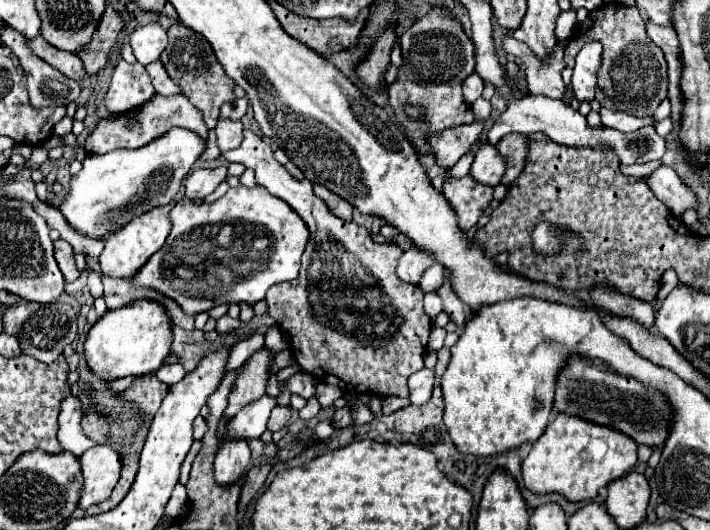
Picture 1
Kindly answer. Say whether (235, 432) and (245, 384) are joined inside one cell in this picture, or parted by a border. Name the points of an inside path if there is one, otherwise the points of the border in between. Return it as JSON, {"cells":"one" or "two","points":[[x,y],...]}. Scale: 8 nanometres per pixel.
{"cells":"two","points":[[230,419],[234,418],[247,404],[251,404],[251,402],[266,395]]}

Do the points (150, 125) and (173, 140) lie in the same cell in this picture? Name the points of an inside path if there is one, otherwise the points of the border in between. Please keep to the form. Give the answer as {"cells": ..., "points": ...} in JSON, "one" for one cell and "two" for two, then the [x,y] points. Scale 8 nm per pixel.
{"cells":"two","points":[[136,149],[149,144],[156,137],[165,135],[165,132],[168,132],[172,127],[190,128],[200,135]]}

